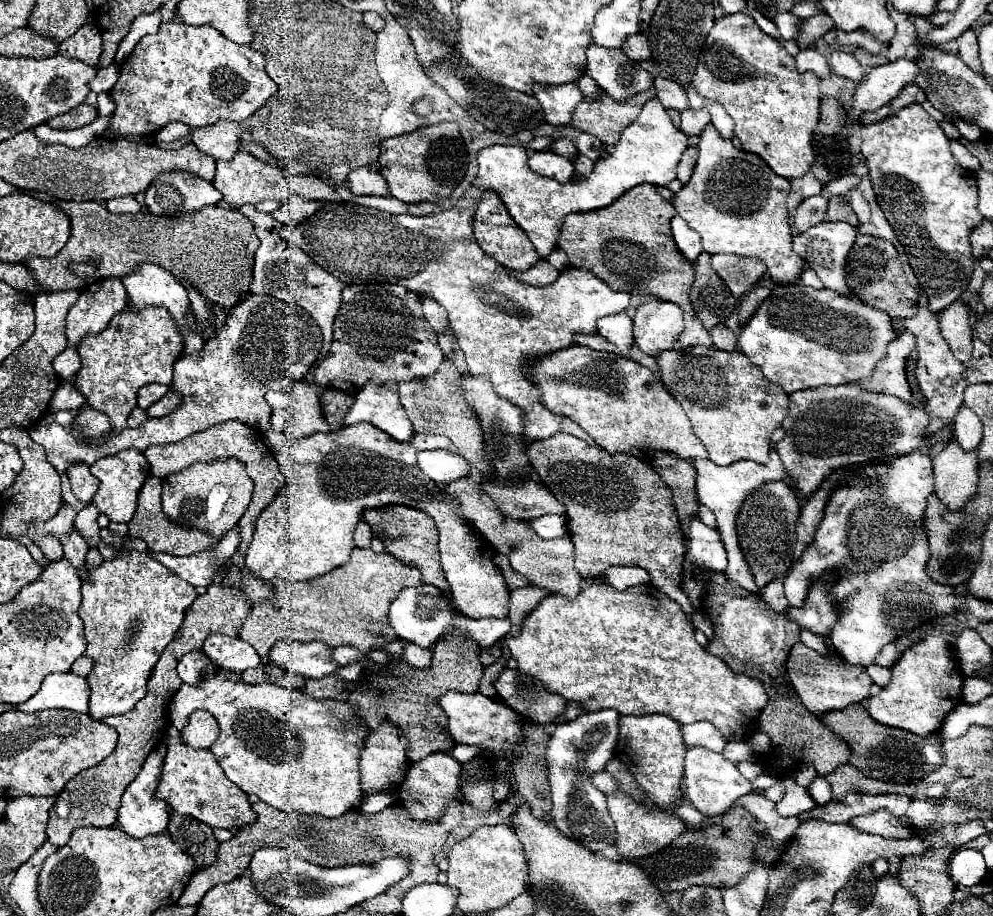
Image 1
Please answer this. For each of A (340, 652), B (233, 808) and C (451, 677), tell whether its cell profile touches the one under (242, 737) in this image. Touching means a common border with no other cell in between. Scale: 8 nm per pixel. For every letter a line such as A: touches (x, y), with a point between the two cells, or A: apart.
A: apart
B: touches (224, 772)
C: touches (355, 713)

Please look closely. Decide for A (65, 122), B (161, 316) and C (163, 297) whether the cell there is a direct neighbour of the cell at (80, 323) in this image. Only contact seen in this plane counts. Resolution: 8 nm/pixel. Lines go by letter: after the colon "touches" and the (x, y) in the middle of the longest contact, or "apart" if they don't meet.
A: apart
B: touches (103, 329)
C: touches (124, 286)

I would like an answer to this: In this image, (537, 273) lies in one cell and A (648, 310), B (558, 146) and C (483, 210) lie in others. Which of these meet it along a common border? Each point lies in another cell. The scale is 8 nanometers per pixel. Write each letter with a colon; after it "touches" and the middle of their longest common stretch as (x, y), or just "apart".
A: apart
B: apart
C: touches (521, 270)

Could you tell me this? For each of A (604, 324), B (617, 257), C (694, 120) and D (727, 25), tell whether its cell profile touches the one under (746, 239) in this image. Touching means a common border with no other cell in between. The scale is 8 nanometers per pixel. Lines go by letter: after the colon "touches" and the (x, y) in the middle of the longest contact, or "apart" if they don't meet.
A: apart
B: touches (674, 207)
C: touches (704, 127)
D: touches (766, 163)

